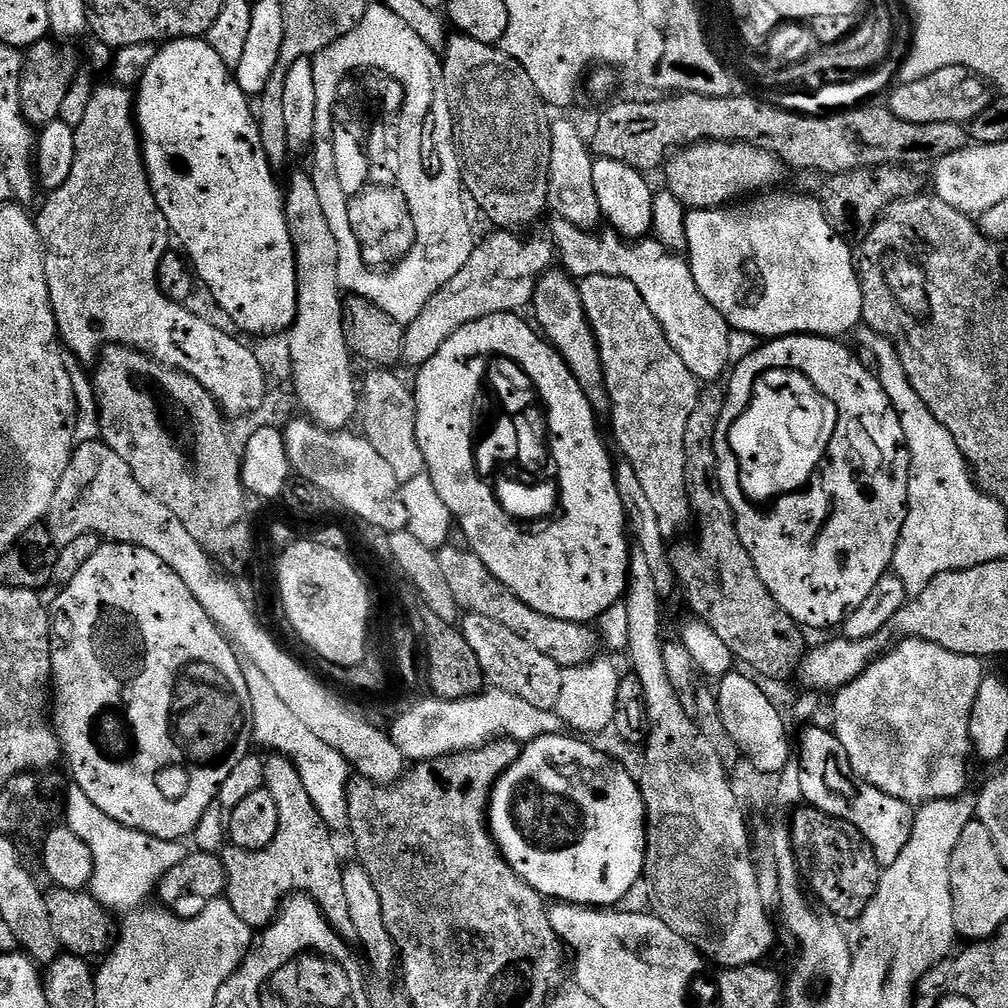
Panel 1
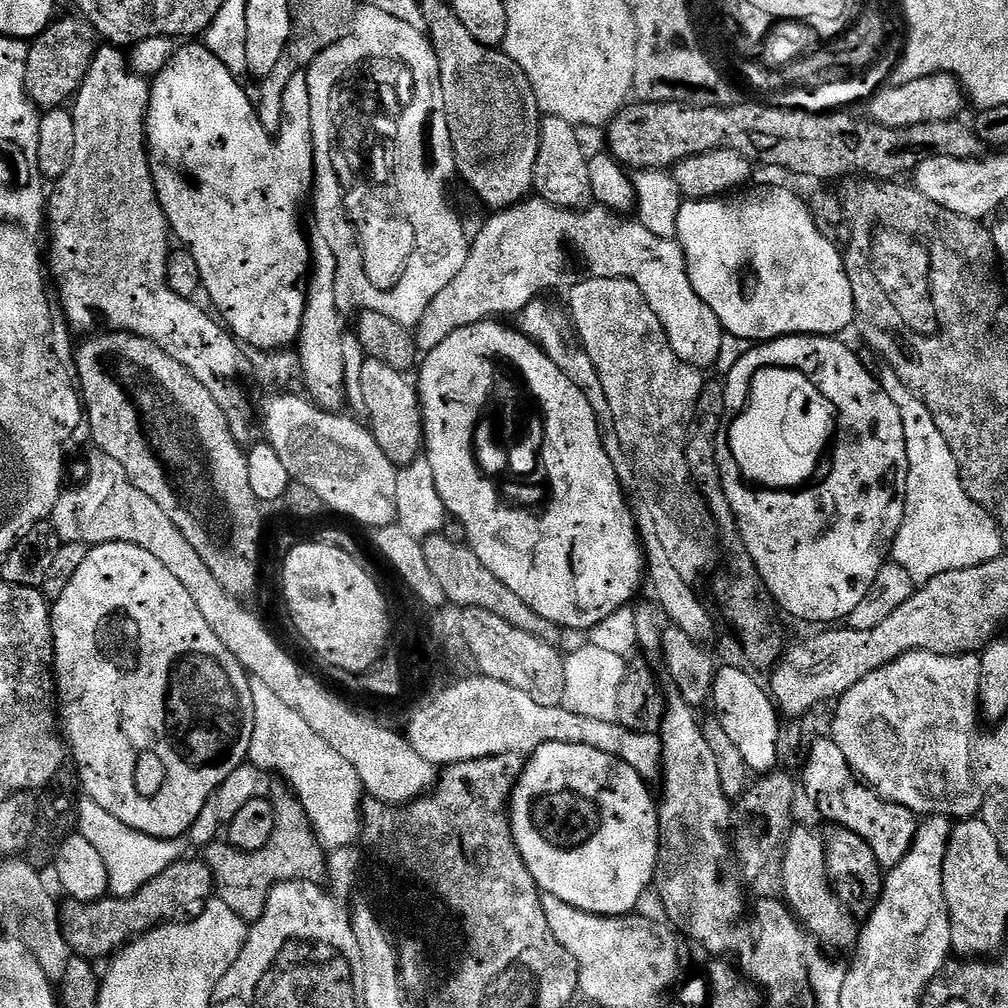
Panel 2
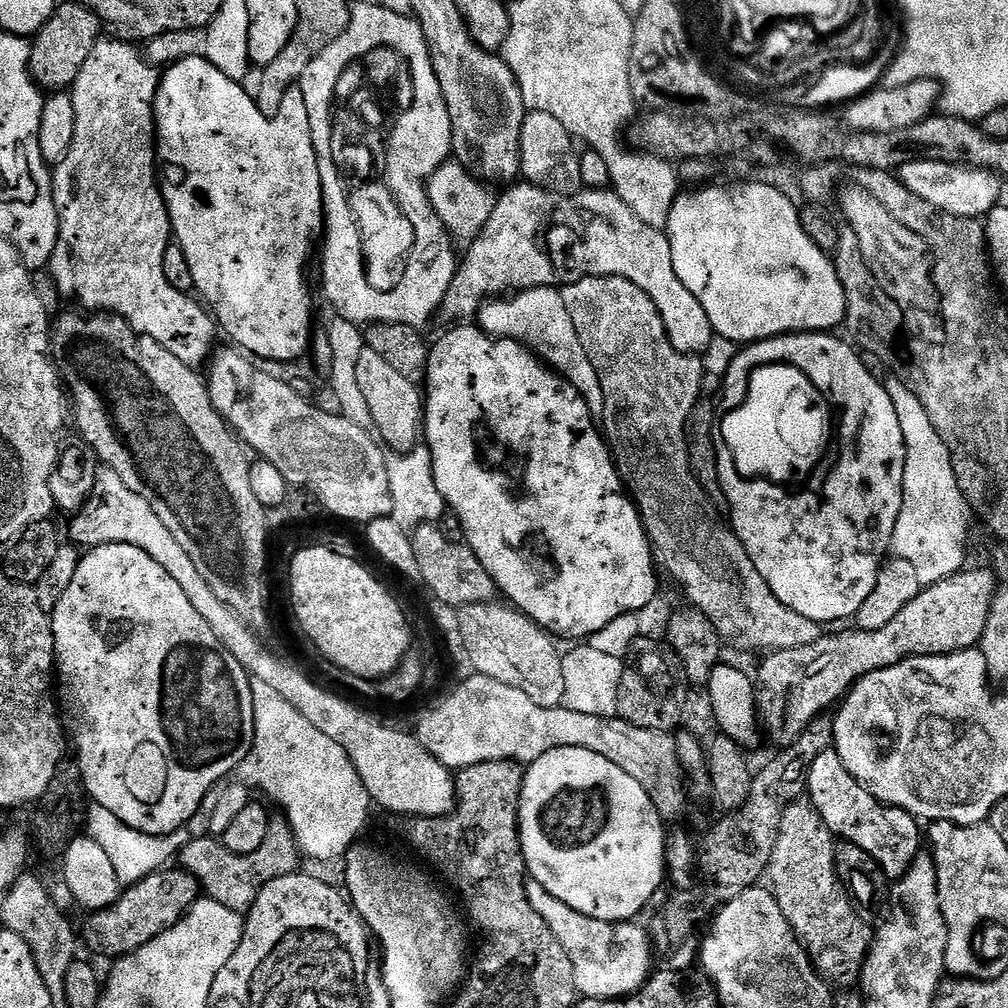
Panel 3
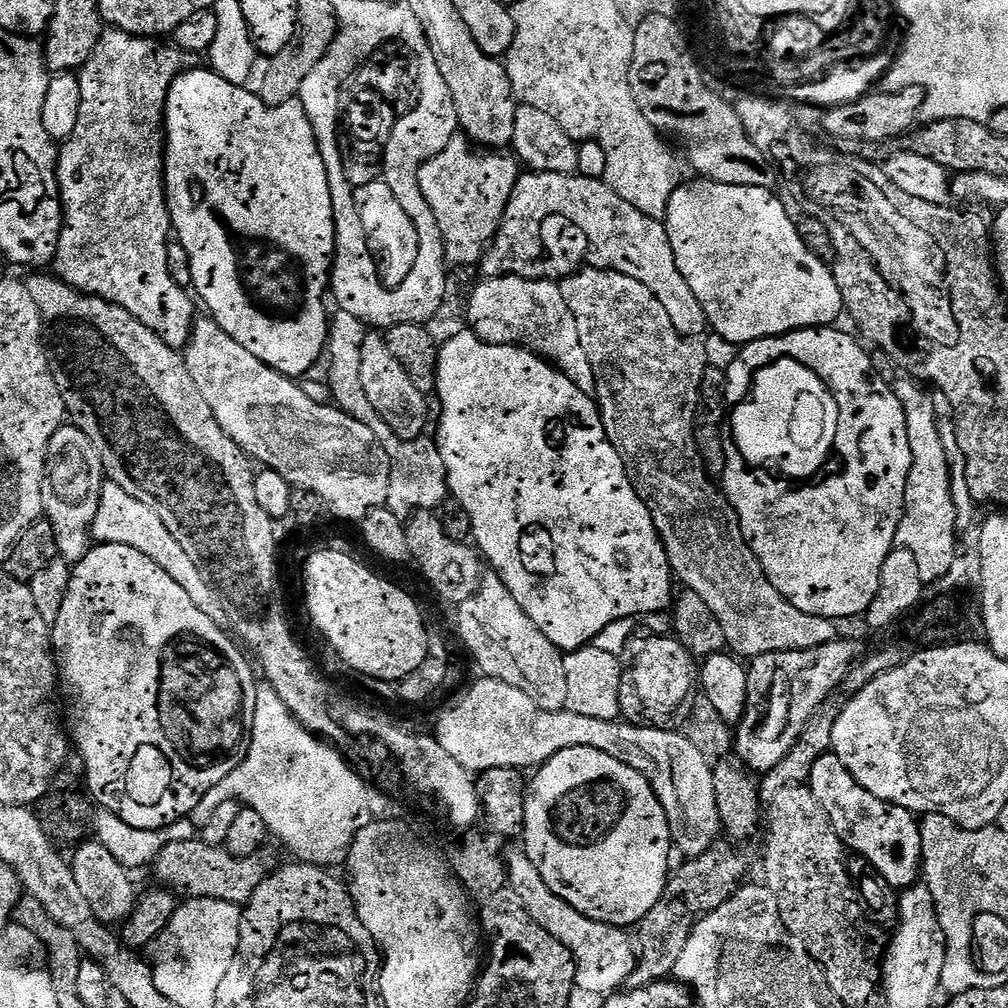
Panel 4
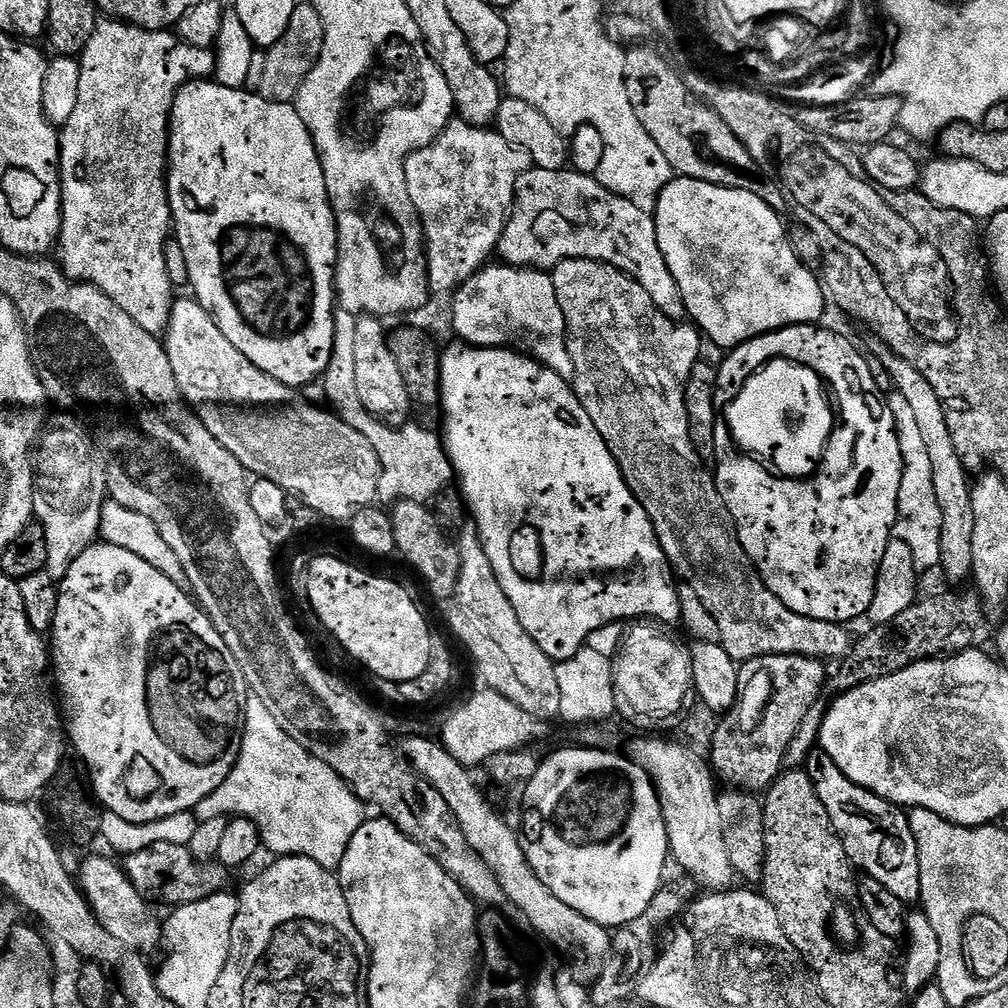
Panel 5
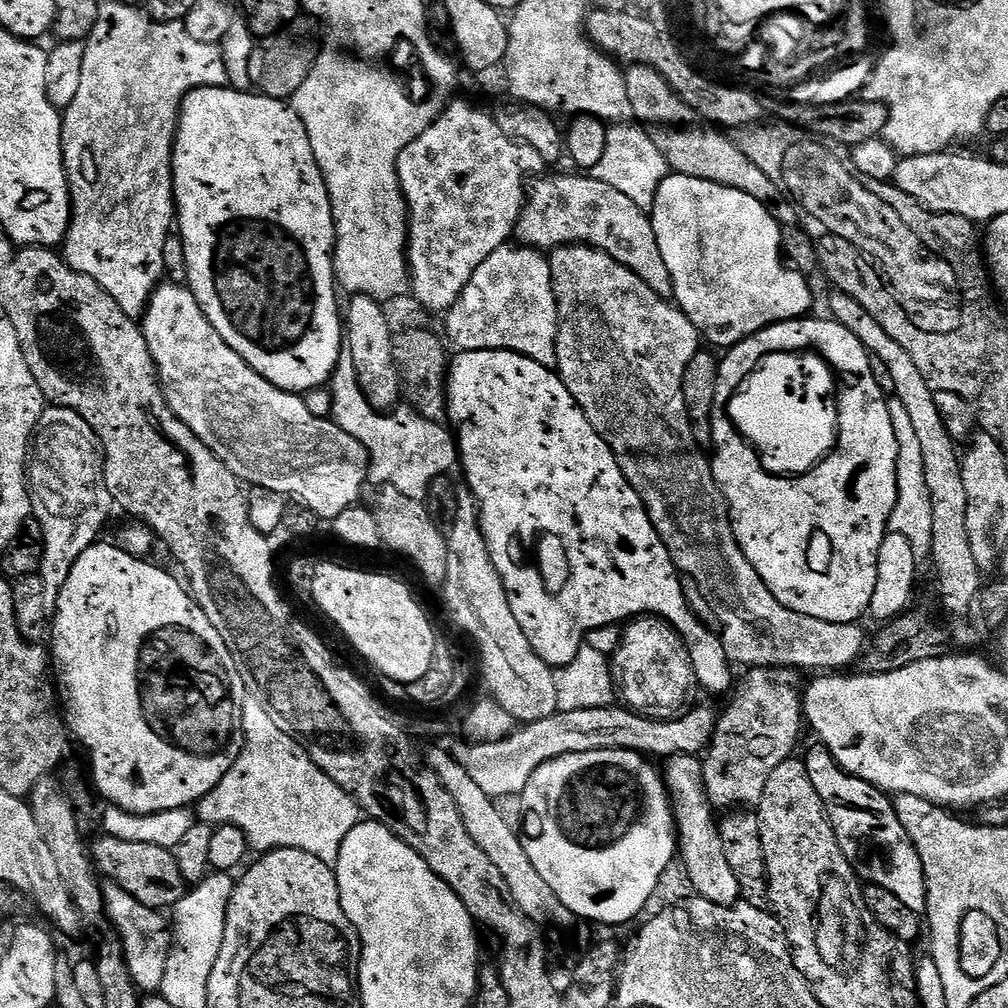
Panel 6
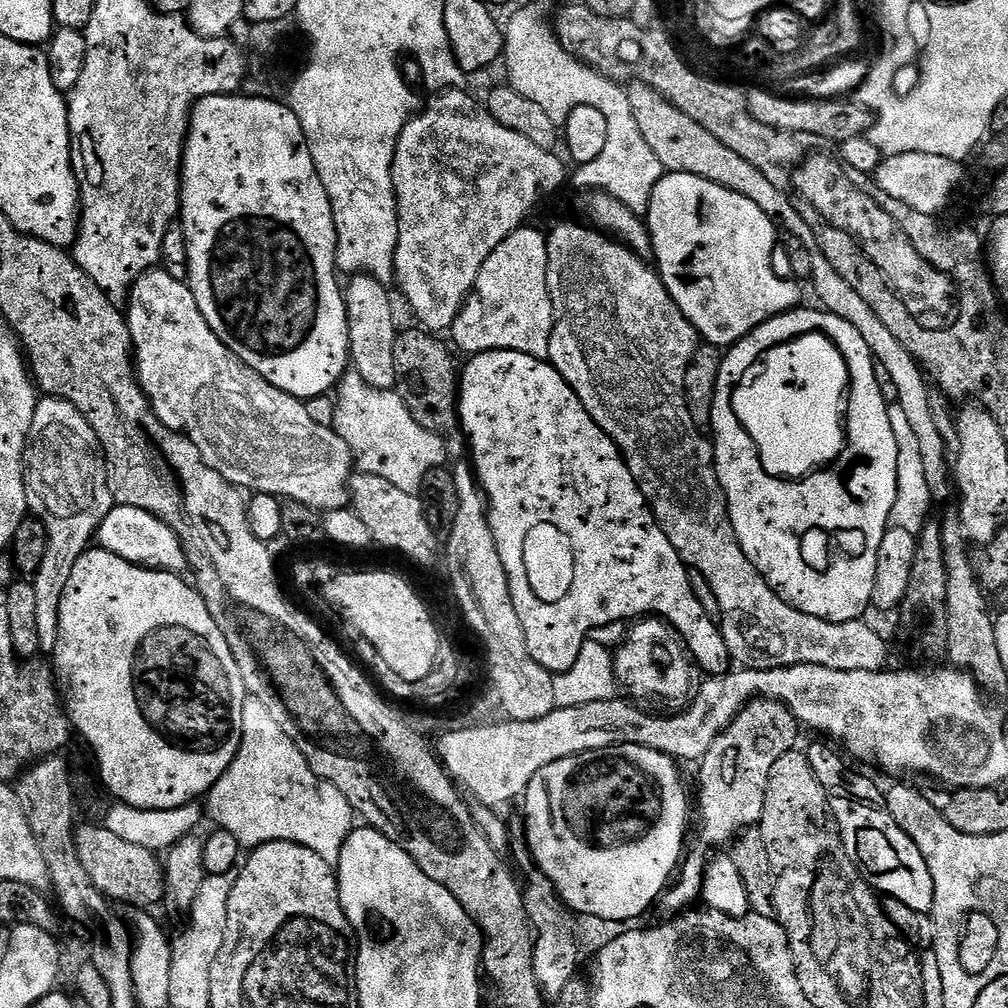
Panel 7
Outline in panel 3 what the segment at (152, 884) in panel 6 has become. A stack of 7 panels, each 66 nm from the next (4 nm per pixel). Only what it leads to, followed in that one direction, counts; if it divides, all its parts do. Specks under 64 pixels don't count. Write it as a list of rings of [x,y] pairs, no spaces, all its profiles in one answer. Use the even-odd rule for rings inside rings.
[[[273,819],[268,825],[266,839],[262,846],[254,850],[254,854],[234,854],[223,843],[212,838],[204,840],[189,839],[178,853],[178,864],[183,871],[194,877],[202,889],[203,895],[214,902],[222,902],[230,910],[244,914],[251,908],[256,895],[272,880],[279,876],[291,876],[302,861],[302,853],[296,847],[296,840],[292,837],[292,829],[286,820]]]

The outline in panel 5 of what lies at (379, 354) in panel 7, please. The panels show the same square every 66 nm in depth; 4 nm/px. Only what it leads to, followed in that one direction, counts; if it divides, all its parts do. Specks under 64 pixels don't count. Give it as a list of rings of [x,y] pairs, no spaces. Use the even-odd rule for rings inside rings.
[[[361,315],[356,322],[358,339],[354,341],[354,382],[356,393],[360,396],[363,411],[376,417],[388,426],[403,426],[409,423],[408,416],[414,409],[414,401],[406,382],[402,378],[402,370],[398,370],[398,362],[394,362],[394,354],[388,345],[389,329],[384,329],[385,321],[379,316]]]

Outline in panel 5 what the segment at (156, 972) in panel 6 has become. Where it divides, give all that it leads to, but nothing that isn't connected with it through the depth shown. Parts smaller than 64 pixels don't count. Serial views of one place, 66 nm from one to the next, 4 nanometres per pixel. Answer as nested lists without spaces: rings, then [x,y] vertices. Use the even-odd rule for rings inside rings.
[[[92,856],[80,868],[78,883],[84,898],[94,910],[98,922],[118,938],[118,942],[126,942],[126,946],[135,948],[141,954],[149,954],[162,944],[162,924],[152,917],[149,901],[140,895],[140,891],[130,882],[119,863],[107,860],[104,856]]]

